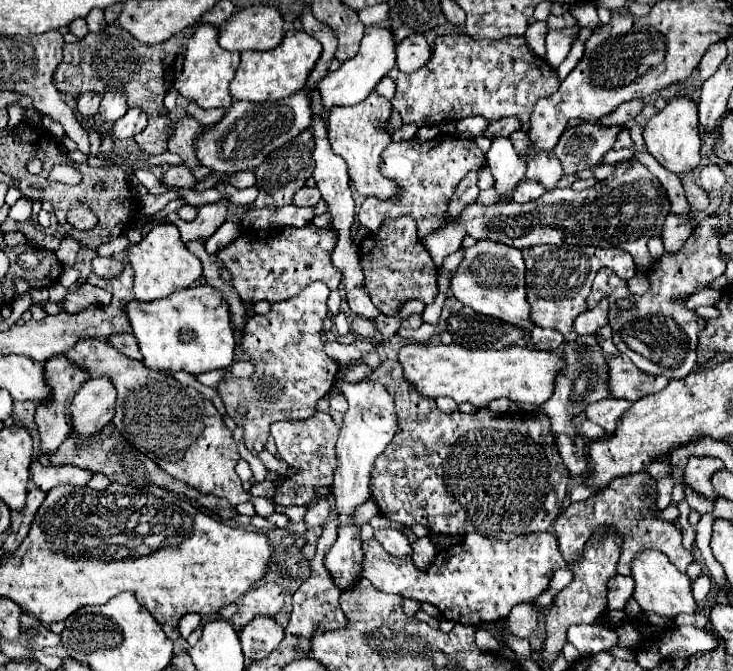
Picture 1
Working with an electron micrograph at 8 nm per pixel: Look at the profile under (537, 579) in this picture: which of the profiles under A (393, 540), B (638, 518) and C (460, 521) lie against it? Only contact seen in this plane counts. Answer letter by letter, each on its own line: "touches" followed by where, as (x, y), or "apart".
A: touches (388, 552)
B: touches (559, 547)
C: touches (483, 536)

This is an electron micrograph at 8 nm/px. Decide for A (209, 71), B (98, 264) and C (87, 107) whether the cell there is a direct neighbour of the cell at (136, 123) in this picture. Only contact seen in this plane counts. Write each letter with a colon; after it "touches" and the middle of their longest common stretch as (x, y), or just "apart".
A: apart
B: apart
C: apart

